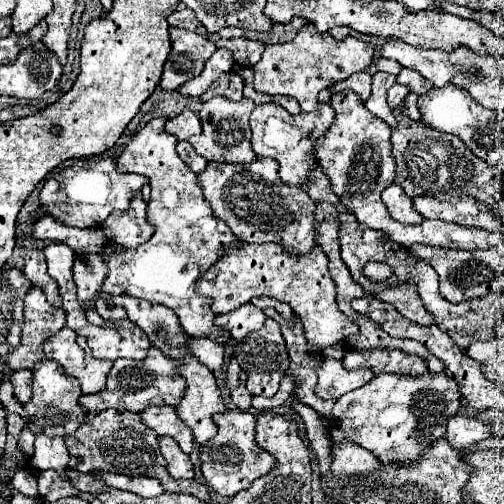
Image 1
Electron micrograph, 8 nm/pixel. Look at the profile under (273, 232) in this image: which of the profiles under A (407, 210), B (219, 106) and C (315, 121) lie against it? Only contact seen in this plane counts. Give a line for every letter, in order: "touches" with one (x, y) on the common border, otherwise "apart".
A: apart
B: touches (232, 163)
C: touches (277, 171)

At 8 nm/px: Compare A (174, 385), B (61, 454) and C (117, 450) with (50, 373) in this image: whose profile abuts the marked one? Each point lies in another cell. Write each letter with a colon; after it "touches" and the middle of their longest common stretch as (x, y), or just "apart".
A: touches (82, 405)
B: touches (50, 435)
C: touches (79, 426)

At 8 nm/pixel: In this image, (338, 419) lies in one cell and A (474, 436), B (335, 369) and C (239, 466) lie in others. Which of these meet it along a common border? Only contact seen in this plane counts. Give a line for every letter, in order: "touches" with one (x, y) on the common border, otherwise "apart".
A: touches (446, 422)
B: touches (355, 389)
C: apart

